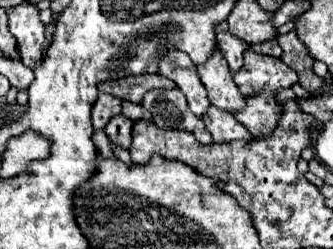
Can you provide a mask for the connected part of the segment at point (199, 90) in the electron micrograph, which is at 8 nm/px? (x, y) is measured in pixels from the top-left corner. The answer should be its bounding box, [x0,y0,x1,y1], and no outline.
[159,52,209,116]

